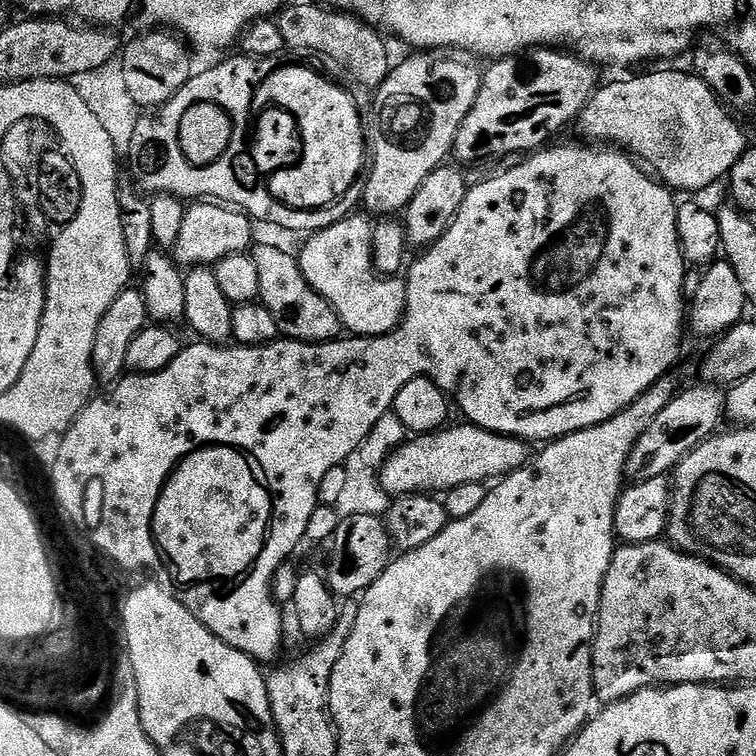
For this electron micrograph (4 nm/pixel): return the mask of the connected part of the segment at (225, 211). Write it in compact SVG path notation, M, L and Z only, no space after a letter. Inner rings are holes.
M196 202L185 211L182 230L174 249L177 264L191 270L201 266L215 266L218 261L235 252L247 253L253 247L253 221L245 212L219 202Z

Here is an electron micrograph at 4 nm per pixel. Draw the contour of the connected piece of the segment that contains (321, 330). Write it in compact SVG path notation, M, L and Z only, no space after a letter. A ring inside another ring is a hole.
M257 243L250 255L254 266L258 266L259 303L274 314L280 336L290 340L301 340L307 344L326 344L341 335L342 325L338 314L312 287L300 269L295 255L283 252L272 244Z

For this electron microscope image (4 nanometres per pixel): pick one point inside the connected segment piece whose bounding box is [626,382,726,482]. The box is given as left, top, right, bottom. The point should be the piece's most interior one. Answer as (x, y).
(694, 415)

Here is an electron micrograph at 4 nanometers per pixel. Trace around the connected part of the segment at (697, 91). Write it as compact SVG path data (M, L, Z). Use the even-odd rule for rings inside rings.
M648 72L645 76L632 76L629 80L616 80L613 84L601 83L578 117L583 139L607 142L625 150L677 193L700 192L719 180L721 183L734 162L742 158L750 140L744 137L744 128L736 121L739 119L716 97L714 90L710 90L704 78L688 72Z

